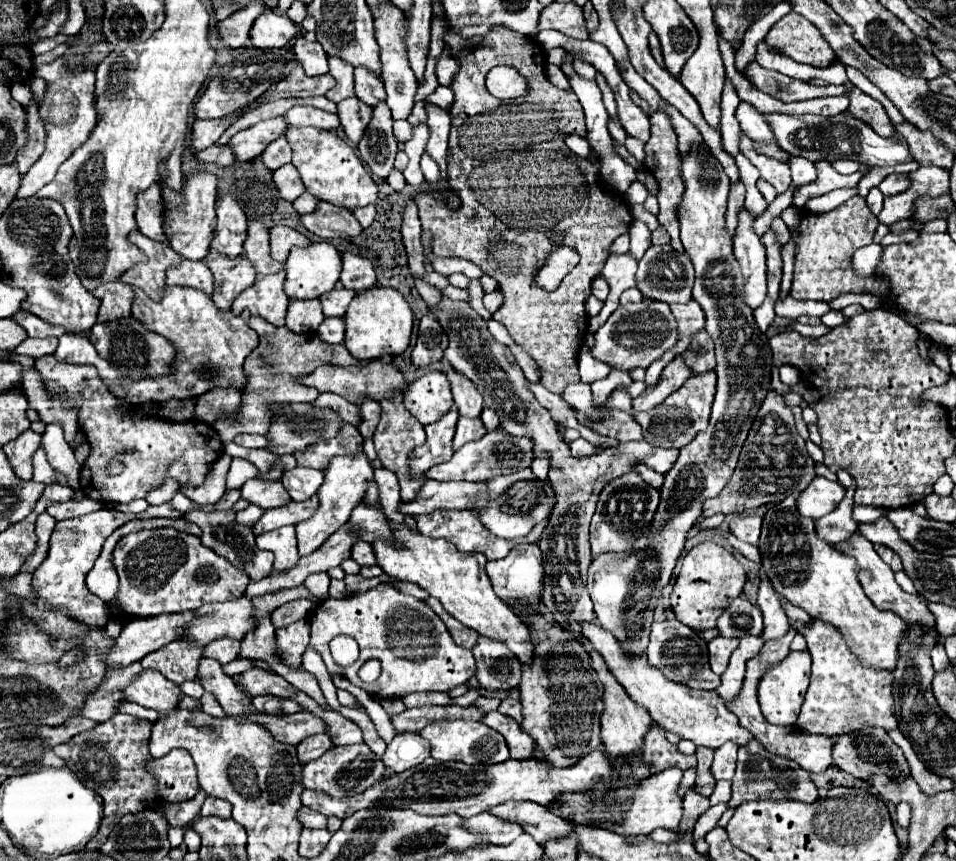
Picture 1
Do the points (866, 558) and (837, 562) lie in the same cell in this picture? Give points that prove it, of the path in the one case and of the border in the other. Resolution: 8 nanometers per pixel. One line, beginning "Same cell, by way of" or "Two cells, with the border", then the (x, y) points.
Two cells, with the border (836, 546), (841, 553), (855, 557), (859, 581), (863, 586), (863, 591), (871, 599), (873, 605), (877, 609), (896, 613), (908, 624)

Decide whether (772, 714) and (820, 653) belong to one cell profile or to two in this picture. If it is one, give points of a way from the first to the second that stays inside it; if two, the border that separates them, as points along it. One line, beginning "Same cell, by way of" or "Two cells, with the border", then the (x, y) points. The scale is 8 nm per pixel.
Two cells, with the border (794, 726), (796, 720), (798, 719), (801, 707), (803, 706), (807, 689), (810, 685), (810, 676), (812, 673), (812, 659), (811, 654), (807, 650)

